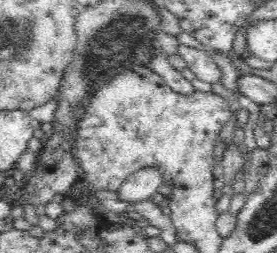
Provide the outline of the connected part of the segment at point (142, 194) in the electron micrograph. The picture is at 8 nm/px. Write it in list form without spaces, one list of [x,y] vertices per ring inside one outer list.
[[[146,168],[127,176],[117,188],[115,195],[119,202],[137,204],[149,200],[150,196],[161,186],[160,175],[153,168]]]

